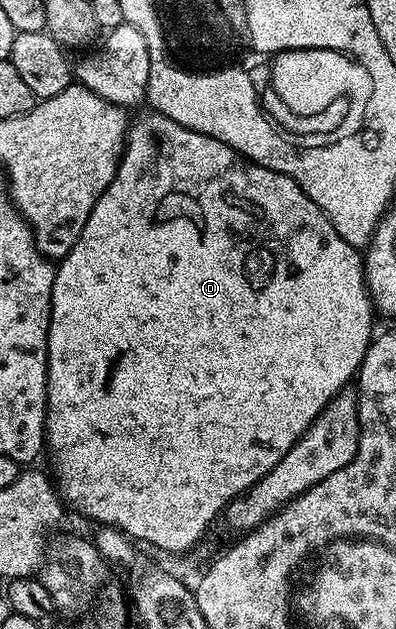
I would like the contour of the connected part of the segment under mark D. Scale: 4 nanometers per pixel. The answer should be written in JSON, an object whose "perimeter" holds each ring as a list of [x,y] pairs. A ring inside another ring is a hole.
{"perimeter":[[[145,110],[141,116],[133,115],[128,126],[128,138],[124,141],[124,155],[120,157],[120,165],[102,198],[94,202],[90,214],[86,218],[86,226],[82,226],[82,234],[78,234],[78,242],[66,254],[64,259],[56,264],[56,277],[54,278],[54,290],[52,291],[52,317],[48,327],[48,413],[44,415],[44,435],[46,437],[46,448],[52,451],[52,468],[54,473],[54,483],[62,497],[63,503],[69,509],[77,508],[84,516],[89,516],[92,520],[97,520],[97,525],[105,528],[117,528],[119,532],[124,532],[131,536],[133,540],[141,545],[153,544],[156,548],[161,548],[164,552],[188,552],[204,536],[204,531],[211,526],[215,520],[227,508],[231,500],[236,499],[242,493],[247,492],[253,484],[257,484],[265,474],[274,470],[278,462],[306,434],[306,430],[322,414],[322,410],[333,400],[343,388],[349,387],[353,383],[354,377],[359,373],[360,364],[364,360],[364,355],[369,344],[374,339],[372,332],[372,316],[374,317],[374,305],[372,297],[368,294],[368,283],[364,281],[364,257],[361,249],[350,246],[330,226],[330,218],[310,202],[308,195],[286,174],[278,170],[270,170],[266,166],[258,166],[253,160],[248,160],[240,152],[230,147],[226,142],[218,138],[210,138],[206,134],[198,134],[186,130],[186,126],[178,126],[170,118],[166,118],[160,112]]]}

